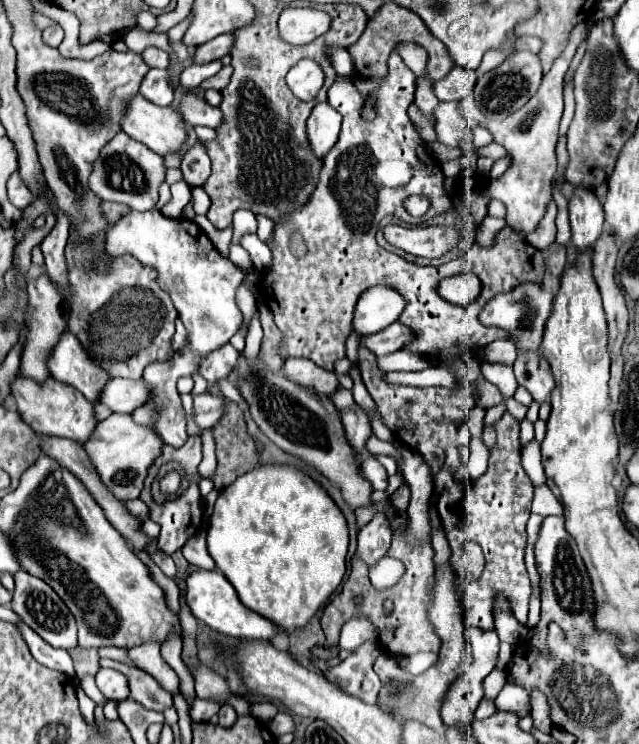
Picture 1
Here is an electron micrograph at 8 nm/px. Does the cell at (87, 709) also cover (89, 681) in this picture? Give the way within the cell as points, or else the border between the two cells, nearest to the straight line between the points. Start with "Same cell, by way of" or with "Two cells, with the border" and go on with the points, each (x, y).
Two cells, with the border (78, 685), (83, 689), (86, 695), (89, 696), (96, 703), (96, 705)

